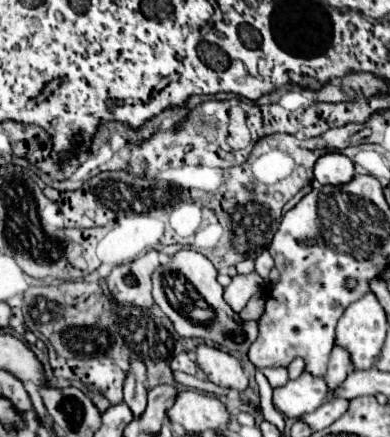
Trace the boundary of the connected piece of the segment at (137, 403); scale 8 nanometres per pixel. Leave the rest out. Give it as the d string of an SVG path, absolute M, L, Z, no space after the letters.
M139 360L131 362L129 374L125 378L125 388L123 388L123 402L131 408L133 418L141 416L145 412L145 400L147 400L147 390L143 386L145 382L145 364Z

